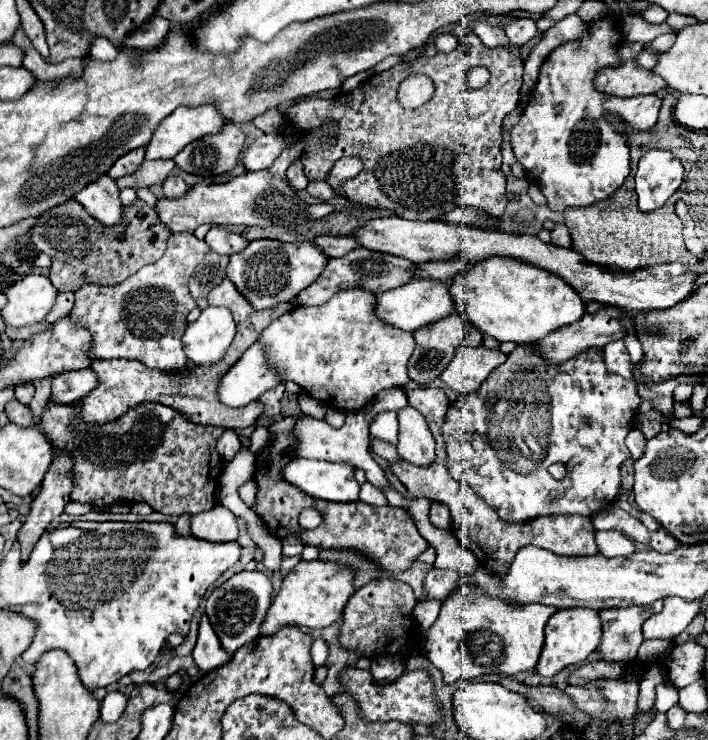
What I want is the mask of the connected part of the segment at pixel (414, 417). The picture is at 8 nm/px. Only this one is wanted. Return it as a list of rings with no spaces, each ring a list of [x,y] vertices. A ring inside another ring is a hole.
[[[405,406],[397,412],[397,416],[399,416],[399,442],[397,442],[399,456],[417,466],[431,464],[431,460],[435,460],[435,440],[421,412],[415,412],[415,408]]]

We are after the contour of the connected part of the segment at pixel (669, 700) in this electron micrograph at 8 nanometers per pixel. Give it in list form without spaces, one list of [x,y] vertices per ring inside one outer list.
[[[663,681],[656,688],[655,708],[658,712],[666,713],[679,701],[679,692],[670,682]]]

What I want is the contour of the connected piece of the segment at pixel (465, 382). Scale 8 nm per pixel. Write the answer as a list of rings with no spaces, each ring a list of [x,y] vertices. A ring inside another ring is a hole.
[[[459,346],[449,366],[443,370],[441,380],[455,388],[459,394],[469,394],[479,388],[479,384],[507,360],[507,356],[499,348],[485,348],[485,346]]]

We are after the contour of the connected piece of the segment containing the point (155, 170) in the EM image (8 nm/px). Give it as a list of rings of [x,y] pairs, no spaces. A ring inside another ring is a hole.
[[[149,160],[143,162],[139,170],[135,170],[131,176],[123,176],[117,180],[119,188],[137,188],[137,186],[151,186],[151,184],[161,184],[171,170],[175,168],[173,160]]]

